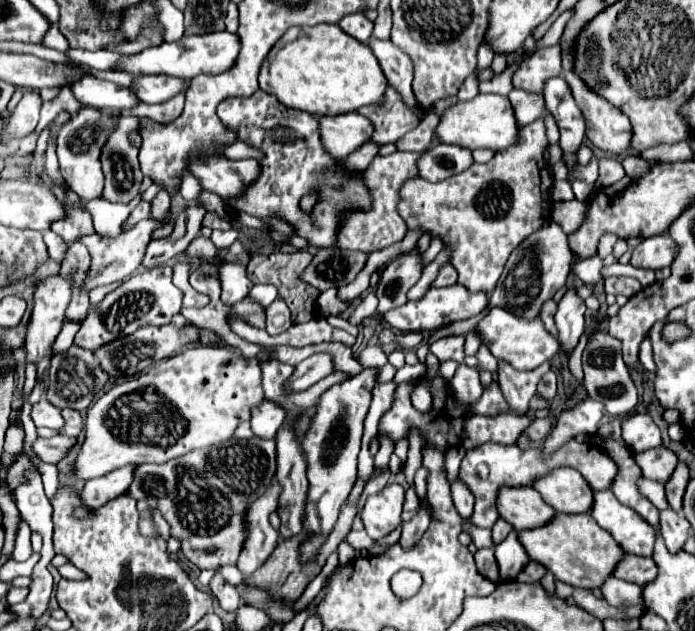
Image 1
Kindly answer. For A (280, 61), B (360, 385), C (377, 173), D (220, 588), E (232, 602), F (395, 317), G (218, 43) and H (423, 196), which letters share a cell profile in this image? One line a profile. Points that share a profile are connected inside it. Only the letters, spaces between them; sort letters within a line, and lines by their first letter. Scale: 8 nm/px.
A
B
C
D E
F
G
H

